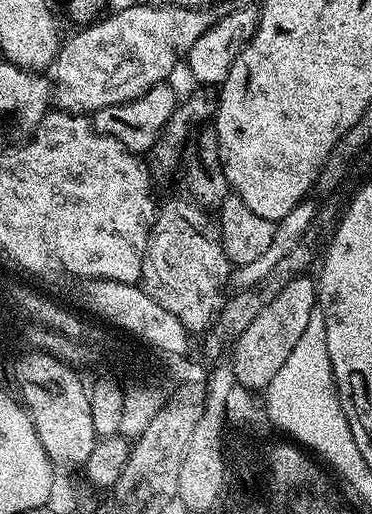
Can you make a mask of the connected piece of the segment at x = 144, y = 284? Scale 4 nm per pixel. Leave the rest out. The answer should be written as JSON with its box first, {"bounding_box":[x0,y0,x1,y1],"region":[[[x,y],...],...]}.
{"bounding_box":[141,195,229,334],"region":[[[186,195],[171,197],[164,205],[162,202],[158,206],[155,222],[149,231],[149,239],[143,252],[141,287],[158,305],[165,307],[165,311],[177,315],[188,334],[202,334],[212,324],[217,313],[215,300],[219,297],[219,276],[223,272],[226,274],[228,269],[229,259],[219,239],[219,226],[216,218],[208,210]]]}

